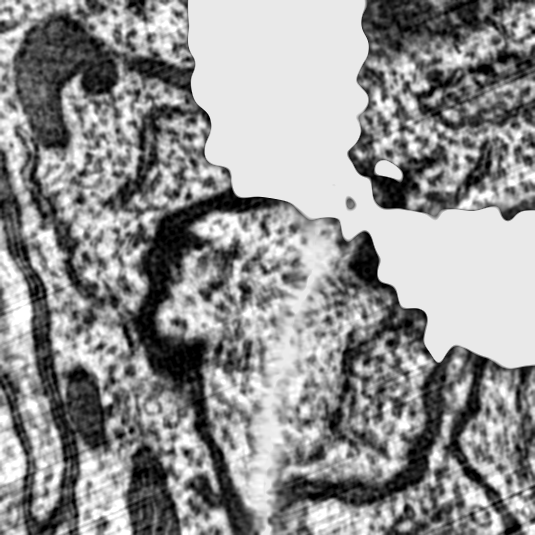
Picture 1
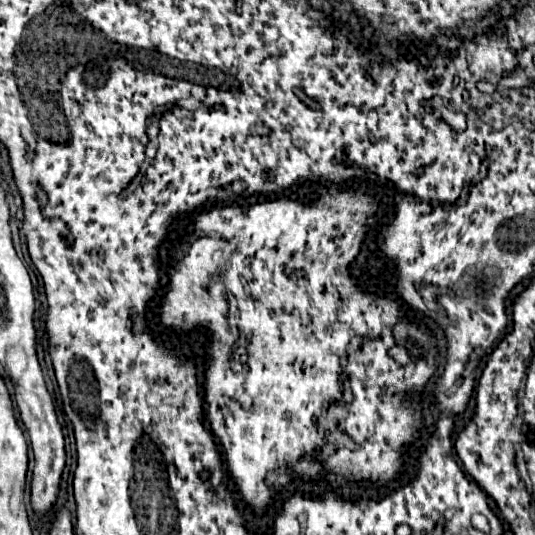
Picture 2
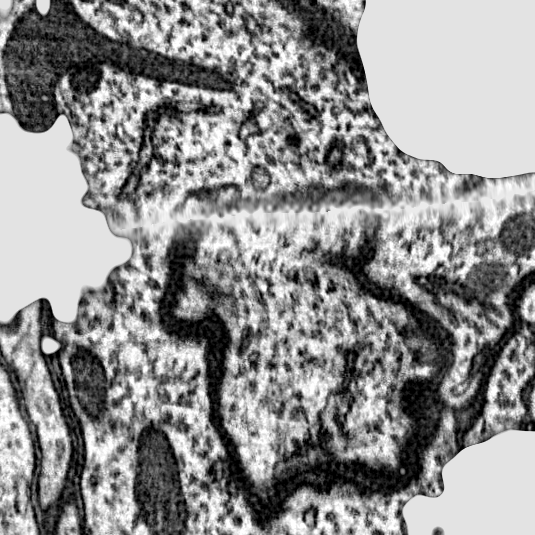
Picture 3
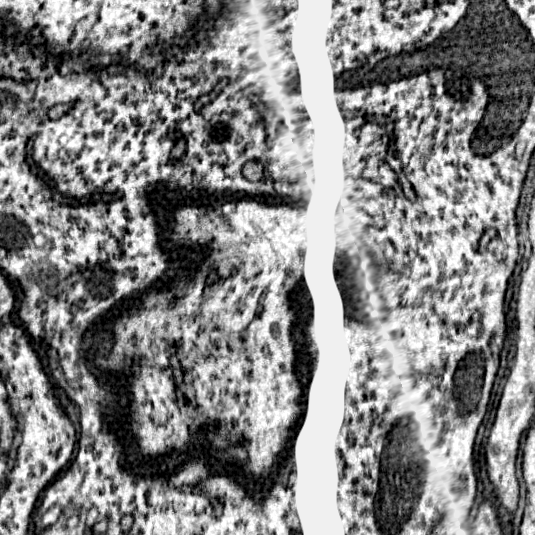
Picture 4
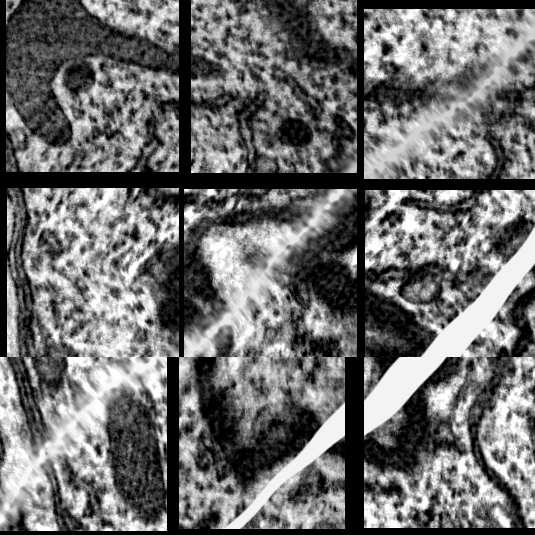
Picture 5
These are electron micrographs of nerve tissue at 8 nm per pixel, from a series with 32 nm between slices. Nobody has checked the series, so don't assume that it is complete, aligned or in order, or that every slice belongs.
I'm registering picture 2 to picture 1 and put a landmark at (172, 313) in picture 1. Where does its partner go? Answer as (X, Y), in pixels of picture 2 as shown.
(173, 307)

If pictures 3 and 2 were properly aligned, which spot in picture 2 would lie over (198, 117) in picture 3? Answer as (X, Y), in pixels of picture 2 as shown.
(206, 116)

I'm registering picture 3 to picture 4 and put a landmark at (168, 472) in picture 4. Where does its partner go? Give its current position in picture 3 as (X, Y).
(363, 477)

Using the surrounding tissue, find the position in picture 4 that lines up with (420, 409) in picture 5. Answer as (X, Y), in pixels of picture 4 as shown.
(125, 407)

